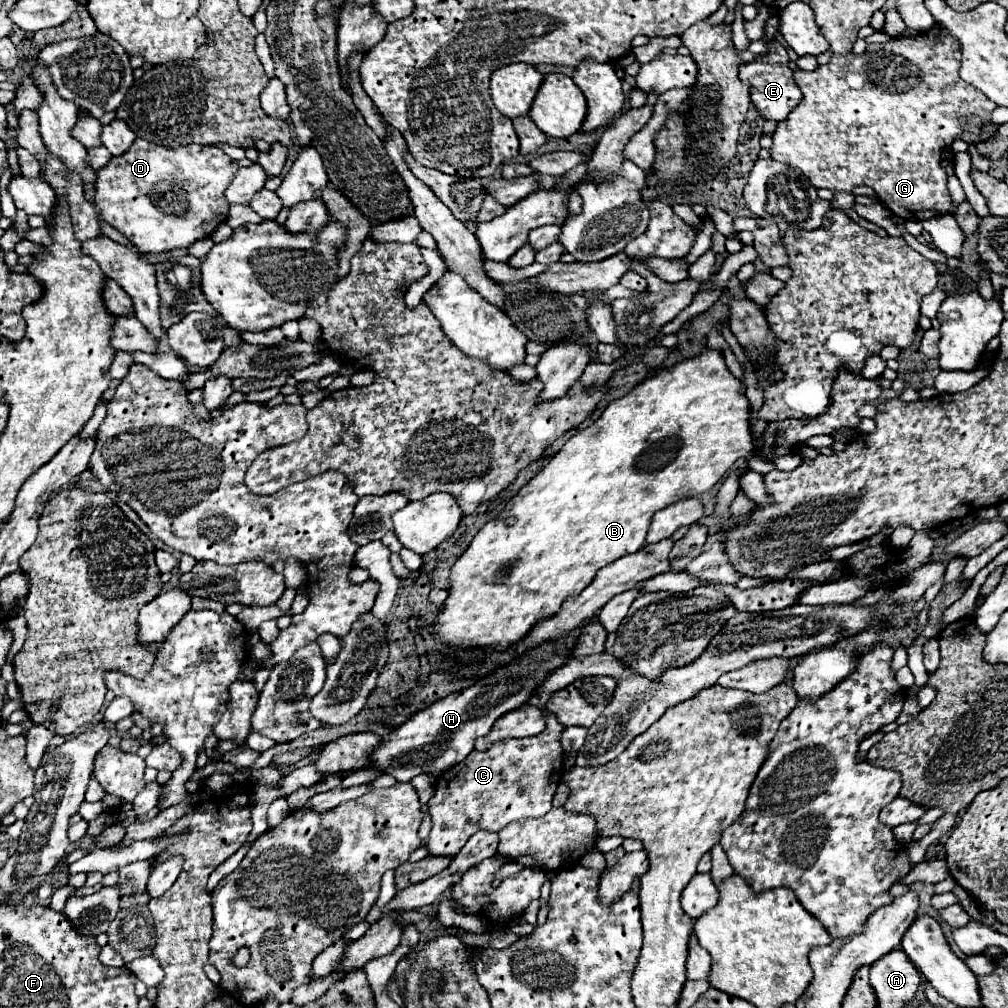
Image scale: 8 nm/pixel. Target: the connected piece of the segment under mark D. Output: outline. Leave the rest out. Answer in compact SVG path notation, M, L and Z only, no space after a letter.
M137 138L137 140L131 144L131 148L129 148L123 156L111 158L105 168L97 170L95 206L101 210L103 220L109 222L113 228L117 228L141 254L161 254L161 252L169 252L169 250L175 250L175 248L189 248L193 242L211 236L219 224L227 222L227 216L229 216L229 202L227 202L227 198L225 198L225 190L227 190L227 186L231 184L235 172L237 172L237 168L231 164L231 158L229 158L225 152L221 152L217 146L201 146L201 144L197 146L197 144L191 144L191 146L179 146L179 148L163 148L163 146L159 146L159 144L153 144L153 142L147 142L147 140Z

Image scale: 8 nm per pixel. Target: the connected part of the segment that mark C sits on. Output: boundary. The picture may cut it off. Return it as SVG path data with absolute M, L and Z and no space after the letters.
M545 712L545 718L547 718L545 732L531 738L499 740L485 752L473 750L461 764L437 776L435 794L429 800L429 814L431 814L433 828L429 834L427 848L433 856L455 856L461 852L467 840L479 830L499 832L513 820L543 816L551 810L551 800L563 774L563 748L559 744L563 726L557 724L557 720L549 716L549 712Z

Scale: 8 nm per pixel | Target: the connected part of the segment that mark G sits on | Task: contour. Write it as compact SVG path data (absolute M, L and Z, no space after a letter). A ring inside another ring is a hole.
M935 24L919 32L919 36L897 36L893 42L871 44L867 54L851 56L849 68L831 62L813 72L795 70L793 78L803 92L803 100L783 122L779 122L773 134L771 158L799 168L815 188L851 192L861 184L871 186L881 204L903 220L923 222L933 216L953 214L955 206L947 190L947 174L941 168L943 150L955 140L979 144L991 140L997 132L997 124L991 122L991 112L997 104L963 82L959 78L959 66L959 42L943 26ZM847 76L857 78L853 78L855 82L847 82Z

